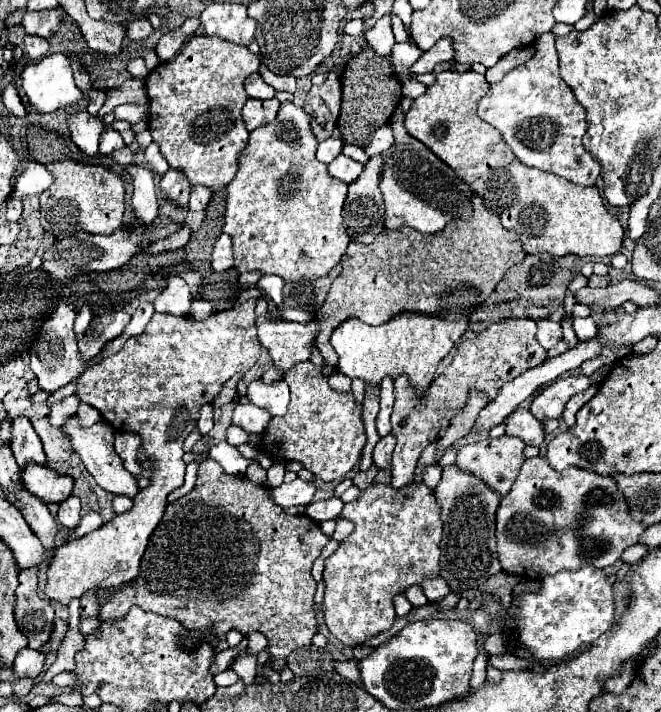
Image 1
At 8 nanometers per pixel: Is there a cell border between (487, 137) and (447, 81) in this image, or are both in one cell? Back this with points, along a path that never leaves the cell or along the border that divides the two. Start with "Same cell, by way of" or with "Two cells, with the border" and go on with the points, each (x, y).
Same cell, by way of (463, 111)

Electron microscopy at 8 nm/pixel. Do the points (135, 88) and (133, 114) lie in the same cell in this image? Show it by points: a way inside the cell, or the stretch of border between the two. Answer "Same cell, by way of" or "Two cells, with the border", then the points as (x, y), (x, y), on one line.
Two cells, with the border (113, 112), (116, 106), (123, 106), (126, 104), (135, 104), (138, 106), (148, 105)

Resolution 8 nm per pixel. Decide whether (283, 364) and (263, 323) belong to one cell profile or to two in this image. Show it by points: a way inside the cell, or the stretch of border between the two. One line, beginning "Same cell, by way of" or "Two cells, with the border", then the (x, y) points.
Same cell, by way of (285, 362)

